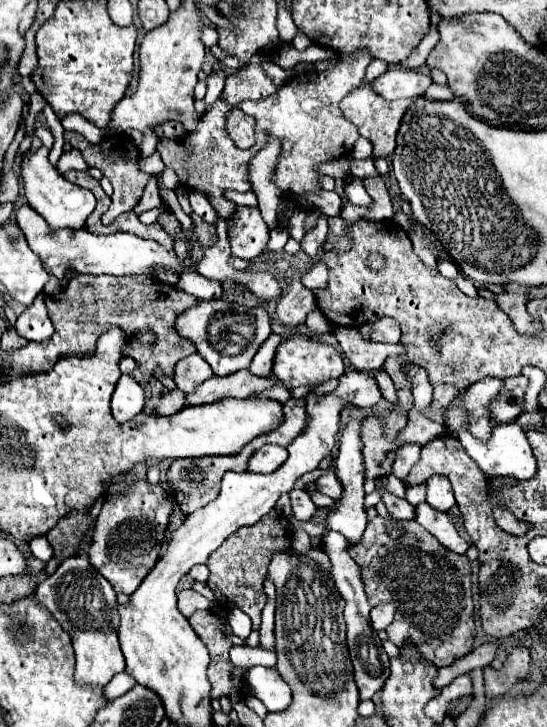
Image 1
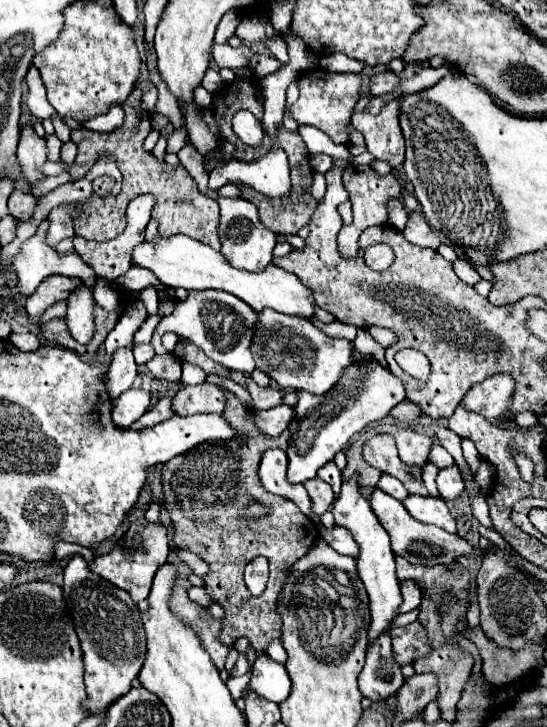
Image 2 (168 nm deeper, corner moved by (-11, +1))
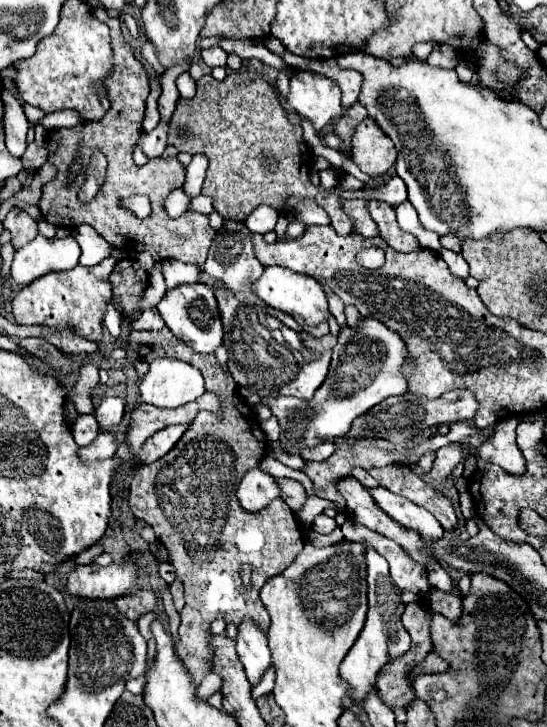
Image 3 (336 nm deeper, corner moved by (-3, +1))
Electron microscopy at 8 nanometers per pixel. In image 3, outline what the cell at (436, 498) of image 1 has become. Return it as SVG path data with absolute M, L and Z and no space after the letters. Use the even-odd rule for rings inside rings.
M448 444L444 448L440 448L436 452L436 460L432 464L432 470L430 470L430 478L434 482L444 482L450 478L452 470L456 468L456 464L464 458L464 450L458 446L458 444Z

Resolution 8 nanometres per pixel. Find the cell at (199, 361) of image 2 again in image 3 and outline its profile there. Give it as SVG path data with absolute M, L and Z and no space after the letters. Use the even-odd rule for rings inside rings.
M168 328L160 332L132 332L128 342L144 362L166 354L192 364L202 372L206 390L214 392L220 400L222 414L200 412L186 436L178 440L178 446L160 460L136 468L130 484L130 508L134 516L152 524L156 538L170 550L176 576L184 584L186 606L180 612L180 644L176 652L190 674L202 682L212 670L214 648L210 624L214 618L236 626L244 618L250 618L266 632L270 618L258 592L270 576L284 572L294 562L296 554L304 548L304 534L284 500L274 500L260 512L244 512L240 508L236 488L246 470L262 460L268 440L254 418L254 410L240 398L236 382L218 366L214 354L194 352L172 336ZM246 562L254 564L252 588L244 588L240 580L240 566Z

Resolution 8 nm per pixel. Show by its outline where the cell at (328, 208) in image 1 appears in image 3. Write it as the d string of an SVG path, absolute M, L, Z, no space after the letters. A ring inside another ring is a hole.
M302 200L296 218L304 224L330 224L330 216L314 200Z

